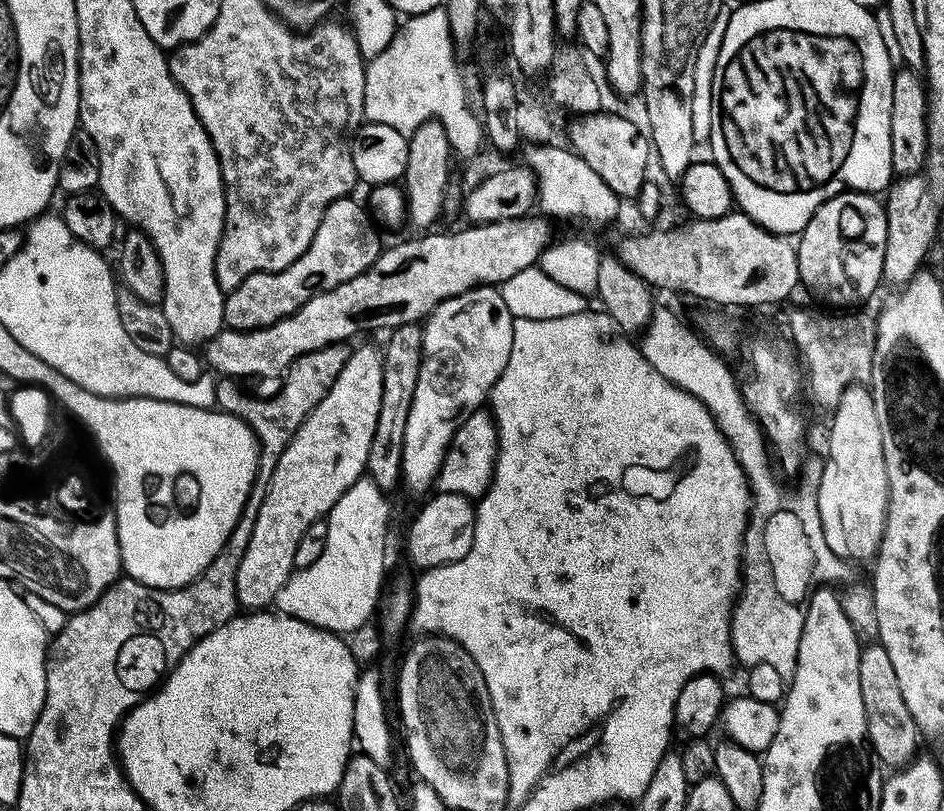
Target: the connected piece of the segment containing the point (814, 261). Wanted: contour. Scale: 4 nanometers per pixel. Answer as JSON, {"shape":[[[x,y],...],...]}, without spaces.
{"shape":[[[841,192],[828,199],[811,216],[796,242],[801,285],[832,308],[866,301],[883,281],[887,237],[884,206],[875,195]]]}

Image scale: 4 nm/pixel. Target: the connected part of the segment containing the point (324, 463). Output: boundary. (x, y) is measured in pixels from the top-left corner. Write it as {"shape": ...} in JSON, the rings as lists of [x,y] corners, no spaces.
{"shape":[[[372,344],[353,347],[326,398],[310,410],[286,450],[282,450],[262,510],[258,510],[250,546],[246,546],[246,554],[238,565],[236,603],[241,609],[264,610],[275,601],[278,590],[286,586],[296,568],[294,554],[298,542],[365,475],[370,442],[374,442],[374,425],[382,406],[383,365],[384,353],[379,347]]]}

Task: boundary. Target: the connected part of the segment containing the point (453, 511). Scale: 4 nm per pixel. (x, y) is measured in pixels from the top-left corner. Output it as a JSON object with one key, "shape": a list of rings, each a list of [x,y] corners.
{"shape":[[[437,491],[435,495],[427,497],[429,500],[417,510],[408,528],[408,560],[416,570],[458,562],[458,558],[466,558],[466,554],[470,554],[470,546],[474,542],[476,509],[473,501],[462,494]]]}

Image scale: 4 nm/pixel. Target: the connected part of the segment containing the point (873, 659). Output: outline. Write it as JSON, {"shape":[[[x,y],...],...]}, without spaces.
{"shape":[[[865,643],[861,647],[860,661],[858,662],[858,679],[860,685],[862,685],[862,702],[866,710],[868,742],[875,759],[881,765],[907,765],[918,752],[918,749],[916,749],[918,729],[910,710],[906,710],[906,702],[902,702],[902,690],[898,686],[894,666],[890,663],[890,654],[886,654],[886,650],[880,643]]]}

